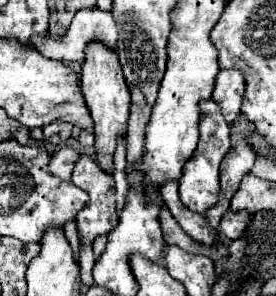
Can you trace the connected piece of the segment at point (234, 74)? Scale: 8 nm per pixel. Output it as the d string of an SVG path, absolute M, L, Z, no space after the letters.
M220 70L216 76L212 100L220 106L228 124L232 124L240 114L242 96L244 96L244 74L240 70Z

